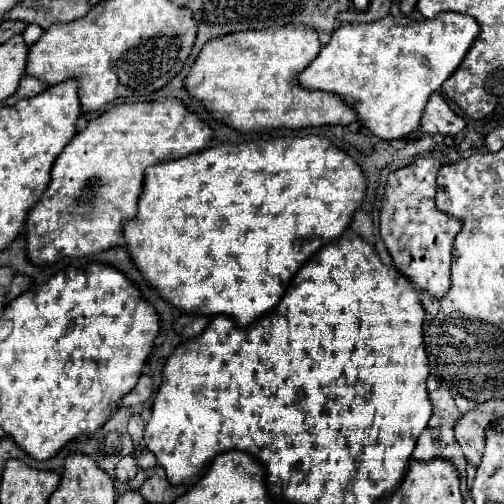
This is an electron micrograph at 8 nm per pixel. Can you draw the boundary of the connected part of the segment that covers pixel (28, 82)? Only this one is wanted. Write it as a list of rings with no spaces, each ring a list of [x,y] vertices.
[[[24,76],[22,80],[20,80],[20,86],[18,86],[18,92],[14,92],[4,104],[8,104],[8,106],[12,106],[12,104],[16,104],[18,100],[24,100],[24,98],[32,98],[32,96],[36,96],[36,94],[40,94],[42,90],[44,90],[46,86],[40,82],[40,80],[36,80],[36,78],[32,78],[32,76]]]

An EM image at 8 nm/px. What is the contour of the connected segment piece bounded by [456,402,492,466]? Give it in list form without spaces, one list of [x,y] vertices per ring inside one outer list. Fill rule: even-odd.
[[[488,402],[480,404],[478,410],[470,410],[460,424],[456,426],[456,440],[468,460],[468,464],[478,466],[480,458],[484,454],[484,432],[486,424],[492,420],[492,416],[486,416],[484,412],[492,412]]]

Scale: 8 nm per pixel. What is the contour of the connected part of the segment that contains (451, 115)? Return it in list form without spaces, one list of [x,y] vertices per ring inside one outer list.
[[[434,92],[422,114],[422,132],[454,136],[460,130],[464,130],[464,126],[464,118],[450,108],[450,104],[440,92]]]

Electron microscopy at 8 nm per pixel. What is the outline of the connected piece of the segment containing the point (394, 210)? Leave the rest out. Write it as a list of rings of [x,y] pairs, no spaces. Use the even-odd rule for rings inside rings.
[[[420,158],[388,174],[380,212],[380,234],[396,270],[438,300],[450,290],[452,246],[462,228],[458,218],[436,208],[436,176],[440,166],[442,164],[434,158]]]

